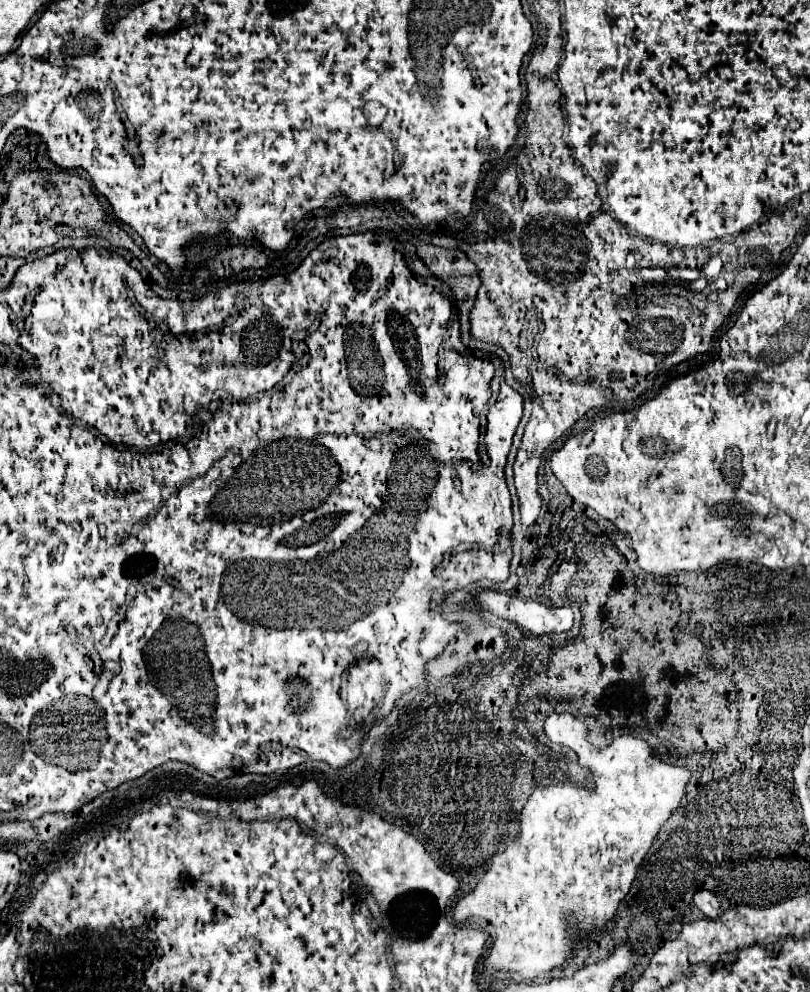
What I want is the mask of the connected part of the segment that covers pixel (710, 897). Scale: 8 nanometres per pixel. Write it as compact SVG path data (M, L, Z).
M698 891L694 894L693 901L706 917L718 917L720 915L720 903L712 891Z

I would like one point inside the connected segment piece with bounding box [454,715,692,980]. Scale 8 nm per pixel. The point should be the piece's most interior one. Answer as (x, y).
(579, 849)

